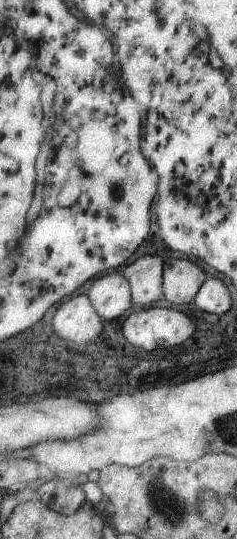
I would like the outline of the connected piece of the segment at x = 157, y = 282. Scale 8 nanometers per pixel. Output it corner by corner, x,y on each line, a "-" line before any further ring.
140,257
124,269
124,276
133,285
134,305
146,307
164,299
163,262
160,257

